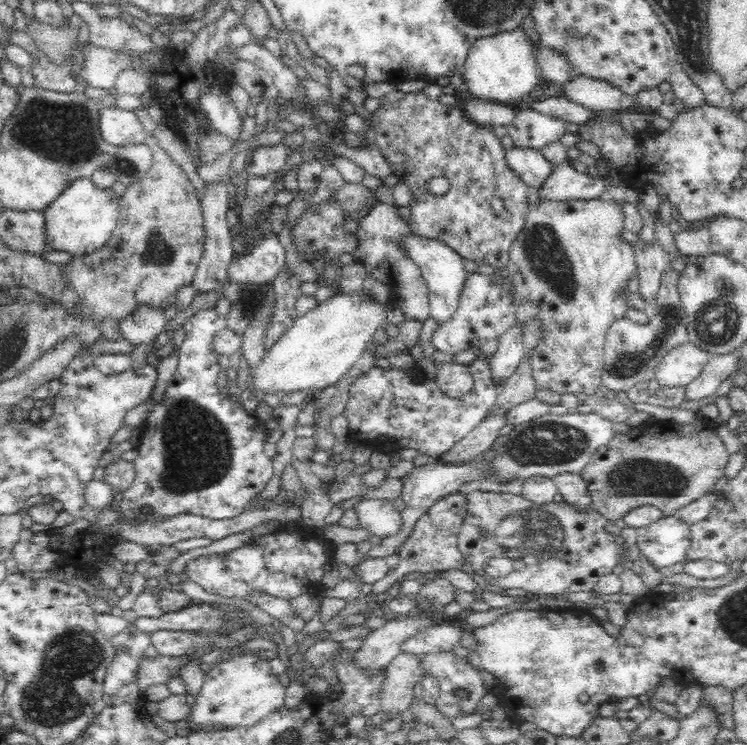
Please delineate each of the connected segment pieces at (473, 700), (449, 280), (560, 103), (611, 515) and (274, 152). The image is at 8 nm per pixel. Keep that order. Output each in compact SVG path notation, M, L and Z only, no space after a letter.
M453 650L425 653L420 656L418 667L422 676L432 677L432 680L436 681L439 688L439 712L450 720L475 713L480 700L490 691L476 669L454 655Z
M416 234L400 235L397 238L398 250L408 258L414 266L420 270L421 278L429 291L429 313L437 322L446 322L458 309L458 296L462 291L467 272L463 266L463 260L458 254L454 254L448 246Z
M564 97L542 98L534 101L531 108L542 114L572 124L584 124L589 118L590 110L566 100Z
M698 416L696 422L693 424L681 424L676 423L676 421L664 421L655 418L653 421L645 422L642 426L632 427L626 433L616 433L612 436L608 444L599 446L596 453L592 456L592 458L590 458L590 462L588 462L588 464L584 464L584 468L582 468L579 472L581 477L584 479L586 488L588 489L588 496L591 498L592 509L602 514L602 516L605 516L610 522L614 522L619 518L622 519L626 513L631 512L634 509L638 509L640 506L648 505L660 509L664 515L668 516L673 515L680 508L703 498L706 494L715 492L714 485L718 482L718 478L722 478L722 476L725 475L724 468L726 468L728 458L731 455L726 451L726 447L724 447L722 440L716 435L716 432L714 432L716 426L718 426L718 423L713 423L712 421L703 419L700 416Z
M282 144L262 145L252 153L251 163L245 166L245 172L248 177L280 171L288 162L289 148L284 147Z

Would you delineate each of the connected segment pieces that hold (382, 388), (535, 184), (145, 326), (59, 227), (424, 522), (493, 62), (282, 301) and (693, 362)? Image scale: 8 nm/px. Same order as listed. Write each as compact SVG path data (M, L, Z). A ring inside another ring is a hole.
M479 357L469 365L473 386L460 398L444 396L438 383L426 378L417 365L413 374L406 374L400 368L382 370L377 365L364 376L356 379L350 387L344 412L350 418L351 439L390 440L397 451L414 448L424 456L439 457L448 452L459 440L485 419L494 400L498 386L494 385L491 369L486 357Z
M512 147L505 151L508 166L515 170L520 178L533 188L539 189L552 174L555 165L539 150Z
M143 308L135 310L128 318L119 322L120 338L128 344L151 344L156 336L165 330L167 320L160 309Z
M91 178L72 181L43 212L44 237L48 251L58 250L80 257L91 254L108 243L117 226L117 195L124 190L124 186L119 180L107 189L96 187Z
M461 492L447 494L440 498L428 512L417 521L410 536L403 542L399 550L399 562L389 573L372 585L371 594L376 596L386 592L392 584L405 575L442 573L447 570L460 569L464 564L464 557L458 549L457 536L465 517L465 495Z
M512 30L479 38L468 51L461 76L463 93L485 101L512 104L530 93L540 82L532 45L524 31Z
M284 268L271 282L275 291L275 310L271 321L265 326L265 348L272 346L276 338L299 317L295 311L295 303L301 296L301 283L296 277L288 278Z
M690 341L674 346L654 370L655 379L664 386L686 386L700 375L710 354Z

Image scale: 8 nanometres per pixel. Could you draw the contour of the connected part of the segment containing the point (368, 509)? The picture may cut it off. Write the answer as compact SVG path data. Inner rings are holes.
M362 500L356 507L359 527L379 537L400 530L401 513L388 500Z

